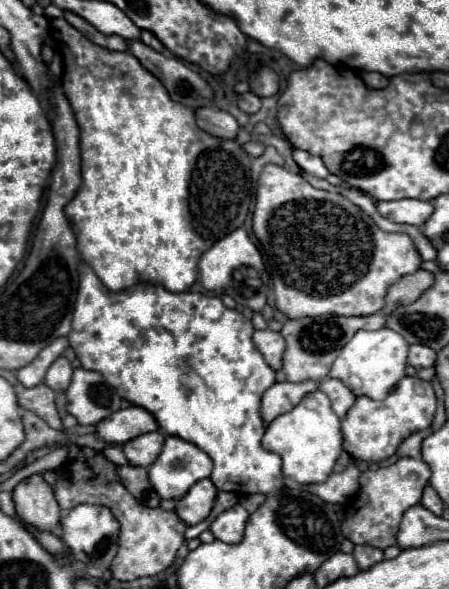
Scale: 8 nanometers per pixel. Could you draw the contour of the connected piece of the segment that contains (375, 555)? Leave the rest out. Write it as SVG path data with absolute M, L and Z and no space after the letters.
M355 546L353 556L355 556L359 568L361 568L361 570L367 570L367 568L371 568L373 564L377 564L377 562L383 560L383 550L373 548L373 546Z

